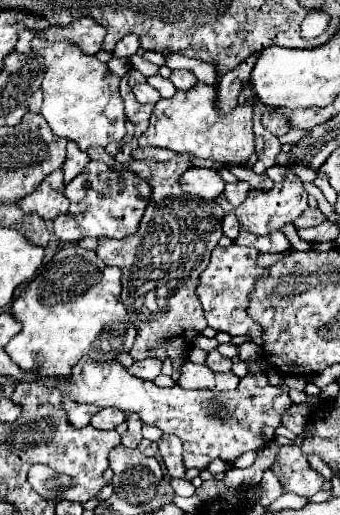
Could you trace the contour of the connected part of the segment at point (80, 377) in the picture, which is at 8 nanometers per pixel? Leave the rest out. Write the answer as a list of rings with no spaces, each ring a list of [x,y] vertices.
[[[81,358],[69,376],[57,378],[57,388],[63,396],[81,404],[115,406],[127,414],[135,412],[143,424],[157,426],[159,430],[181,438],[183,460],[187,468],[205,468],[215,458],[223,462],[235,462],[247,450],[263,448],[263,440],[271,440],[281,426],[283,412],[293,406],[293,400],[283,388],[273,388],[263,372],[241,378],[235,390],[187,390],[177,384],[171,388],[159,388],[149,380],[141,380],[127,372],[119,362],[95,362]]]

